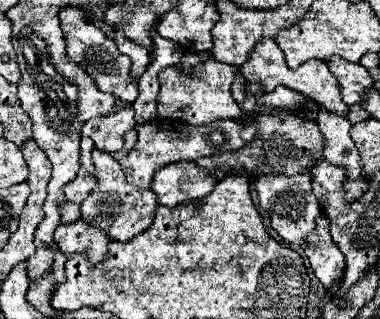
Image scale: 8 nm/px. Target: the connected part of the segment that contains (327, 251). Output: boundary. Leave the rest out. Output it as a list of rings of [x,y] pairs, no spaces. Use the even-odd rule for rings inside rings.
[[[322,212],[322,216],[318,216],[316,220],[314,232],[310,232],[310,240],[308,240],[310,246],[304,248],[304,254],[308,256],[310,266],[324,288],[330,288],[330,284],[340,280],[346,268],[344,254],[334,244],[328,224],[330,222],[326,220],[326,214]]]

